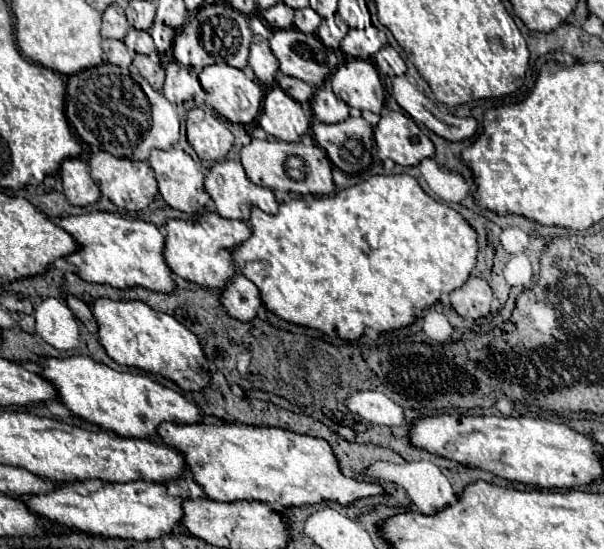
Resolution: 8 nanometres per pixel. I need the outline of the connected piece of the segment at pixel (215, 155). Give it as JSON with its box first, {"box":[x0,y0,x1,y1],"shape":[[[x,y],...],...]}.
{"box":[186,109,234,161],"shape":[[[192,109],[186,115],[186,137],[202,161],[220,161],[232,149],[234,135],[212,113]]]}

